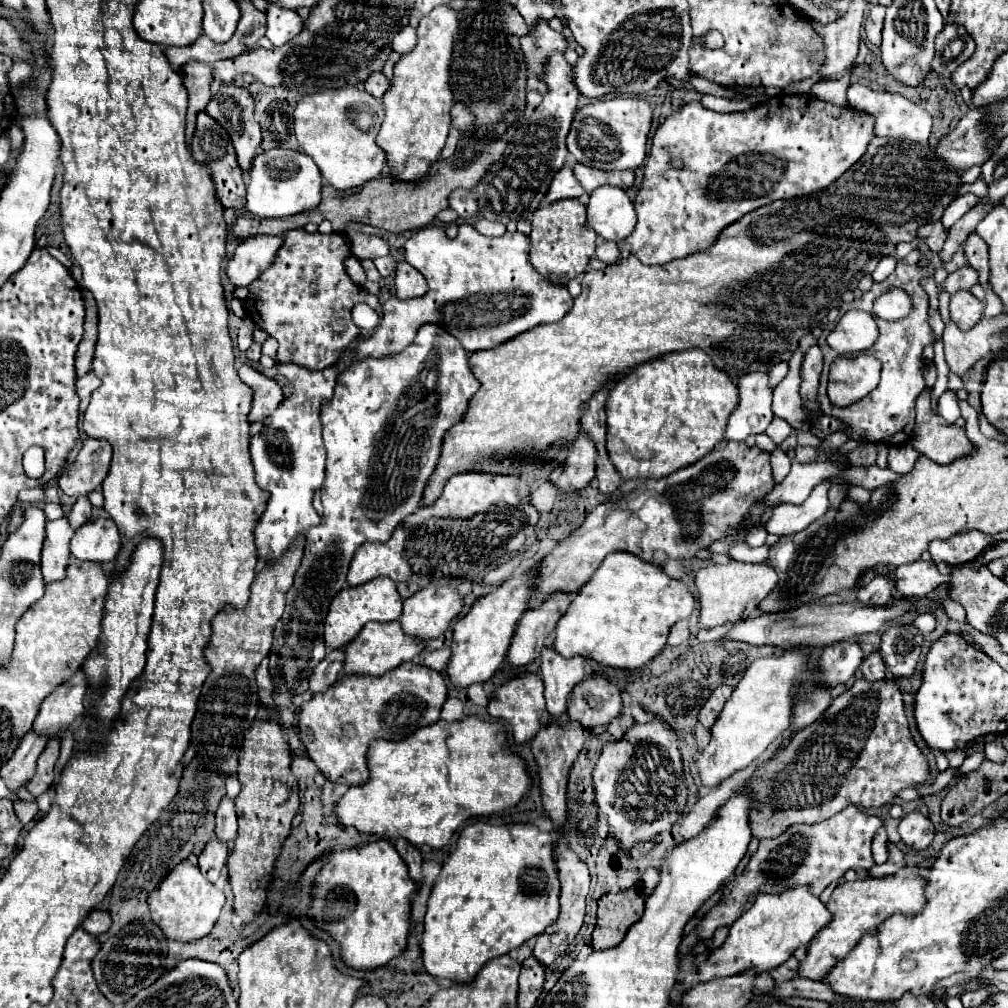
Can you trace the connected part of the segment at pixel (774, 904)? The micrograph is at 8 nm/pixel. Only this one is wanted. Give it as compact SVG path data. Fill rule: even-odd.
M810 887L788 889L780 895L758 893L754 905L730 927L726 943L714 949L710 959L700 965L700 981L736 975L746 969L758 969L760 973L770 971L786 963L798 947L808 945L820 929L830 925L830 921L832 913L826 911L826 905L810 893Z

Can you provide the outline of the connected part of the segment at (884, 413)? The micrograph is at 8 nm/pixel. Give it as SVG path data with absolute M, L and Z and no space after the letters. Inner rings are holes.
M921 242L918 248L911 251L904 261L898 261L896 263L896 271L890 277L886 277L882 283L874 283L870 291L866 291L860 299L854 299L850 303L850 307L858 307L858 309L864 309L864 311L870 311L872 313L874 299L878 299L890 287L902 287L904 291L908 291L912 295L912 301L914 301L914 309L912 309L912 313L906 319L900 319L900 321L894 321L894 323L876 319L876 323L880 327L880 339L878 339L878 343L872 349L868 349L868 353L872 353L876 359L882 361L882 377L880 377L878 387L874 391L870 391L866 397L862 397L860 401L856 401L854 405L836 407L836 405L830 403L830 399L826 395L828 367L830 367L830 363L838 355L826 344L825 340L830 332L827 330L823 332L820 337L821 343L823 342L820 345L820 349L824 353L824 371L822 371L822 379L820 379L818 399L822 403L824 415L832 415L832 417L842 419L844 425L846 425L846 431L850 433L852 439L866 437L870 443L892 441L892 445L900 445L900 443L906 443L910 439L910 433L914 429L914 401L916 401L918 393L926 387L926 381L924 381L924 375L922 375L922 369L926 367L926 363L924 363L922 351L924 351L926 345L934 343L934 331L932 331L932 327L928 323L928 309L930 309L928 303L930 303L930 297L926 295L926 291L922 287L922 279L934 277L934 273L936 273L938 267L944 267L948 273L954 273L956 269L962 269L964 265L966 265L964 245L958 247L958 251L952 255L952 259L948 263L944 263L938 253L930 251L926 247L926 243ZM921 251L924 255L928 255L928 259L930 259L930 265L926 269L918 269L916 267L916 263L918 263L918 259L921 257Z

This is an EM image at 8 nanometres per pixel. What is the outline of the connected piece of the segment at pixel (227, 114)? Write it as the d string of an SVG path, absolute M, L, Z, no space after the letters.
M236 83L220 85L218 93L206 105L206 113L212 115L216 121L220 121L220 125L228 131L228 135L230 135L230 139L234 143L236 155L238 155L238 163L242 165L244 171L248 171L252 159L258 155L258 147L260 147L260 141L262 141L260 125L254 119L254 99L252 99L250 91L246 87L236 85Z

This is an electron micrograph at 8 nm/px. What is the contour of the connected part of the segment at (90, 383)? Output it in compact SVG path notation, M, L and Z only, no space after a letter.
M86 373L84 377L80 377L76 381L76 393L80 399L90 399L92 393L98 389L98 385L100 385L100 381L92 373Z

